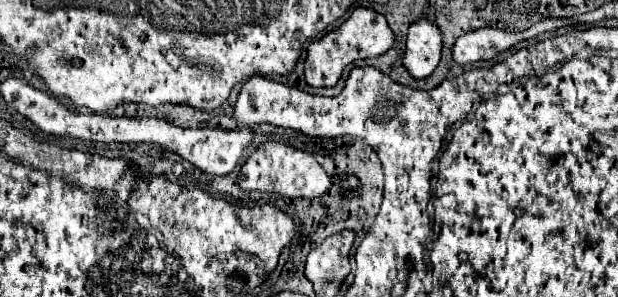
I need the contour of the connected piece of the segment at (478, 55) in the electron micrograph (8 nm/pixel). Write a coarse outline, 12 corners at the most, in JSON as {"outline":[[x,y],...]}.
{"outline":[[498,28],[460,36],[458,64],[490,60],[526,40],[526,32]]}

